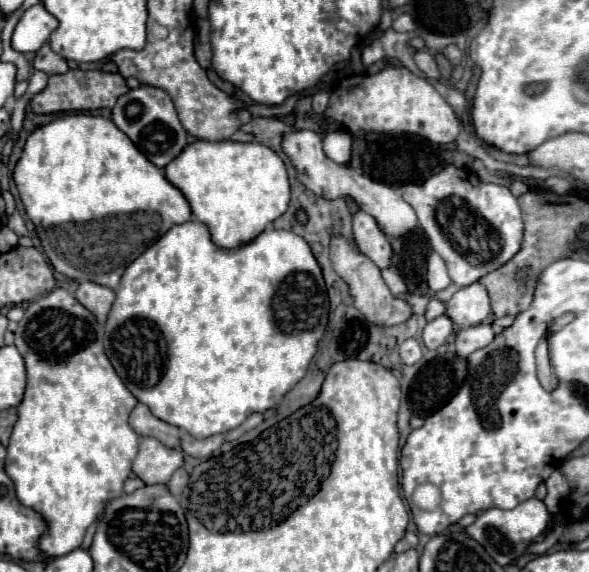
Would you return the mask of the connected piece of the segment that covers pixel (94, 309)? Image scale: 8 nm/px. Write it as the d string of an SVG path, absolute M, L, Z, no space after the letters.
M82 282L74 296L84 308L88 308L96 316L96 320L100 324L106 322L106 316L110 312L112 300L116 298L110 288L104 288L100 284L92 284L92 282Z

